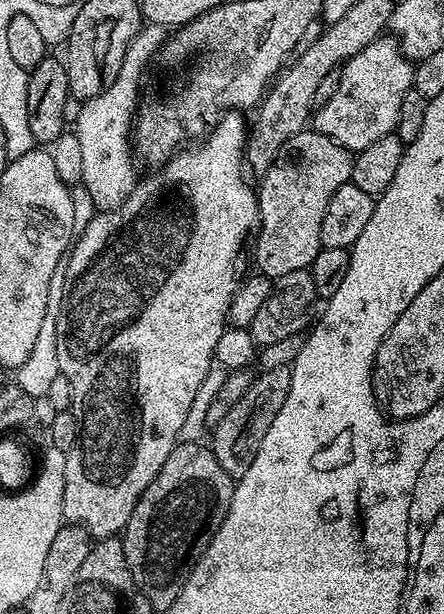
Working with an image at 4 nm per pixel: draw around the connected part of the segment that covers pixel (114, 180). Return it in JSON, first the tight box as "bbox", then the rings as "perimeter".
{"bbox":[74,23,166,212],"perimeter":[[[145,23],[130,42],[126,58],[122,58],[122,70],[118,78],[108,82],[107,88],[94,98],[79,105],[74,134],[82,146],[82,178],[80,184],[90,190],[97,212],[109,212],[122,202],[137,187],[138,179],[132,173],[134,156],[130,151],[130,133],[134,128],[134,113],[142,96],[140,79],[144,76],[144,64],[151,65],[154,57],[166,39],[166,28],[162,24]]]}

